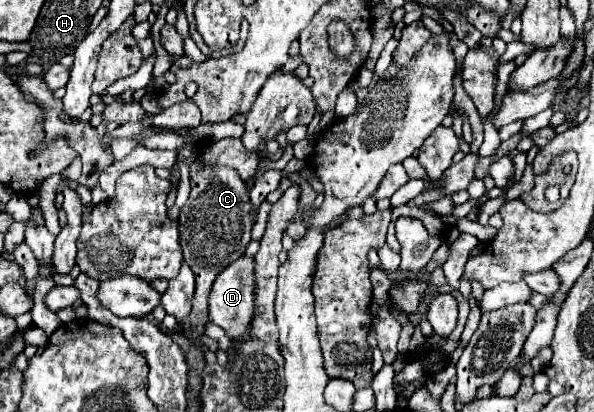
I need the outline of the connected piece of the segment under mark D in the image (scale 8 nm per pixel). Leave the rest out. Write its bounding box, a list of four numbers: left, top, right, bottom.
[210,257,254,339]

